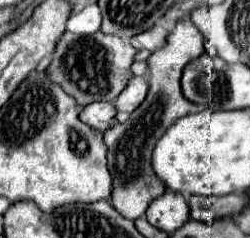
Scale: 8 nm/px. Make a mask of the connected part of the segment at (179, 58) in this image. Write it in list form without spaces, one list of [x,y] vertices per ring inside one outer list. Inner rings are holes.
[[[179,20],[167,38],[167,44],[155,50],[147,60],[151,78],[149,78],[149,94],[145,102],[131,114],[131,118],[125,124],[117,124],[113,130],[103,132],[103,140],[107,144],[109,172],[113,178],[111,204],[127,220],[141,218],[147,206],[165,192],[163,184],[157,180],[157,176],[153,176],[153,168],[151,168],[151,152],[157,140],[175,120],[205,110],[205,106],[189,104],[189,100],[185,100],[179,82],[185,64],[189,64],[189,60],[201,56],[203,52],[205,48],[199,28],[191,20]]]

